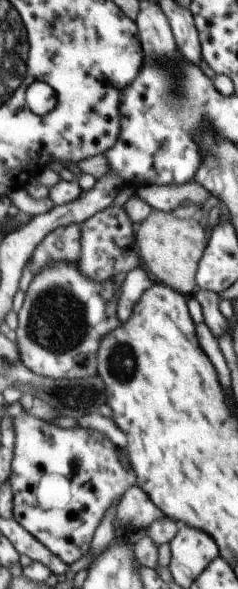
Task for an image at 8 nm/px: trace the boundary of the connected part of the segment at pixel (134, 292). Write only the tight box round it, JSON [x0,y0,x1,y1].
[117,266,155,322]

